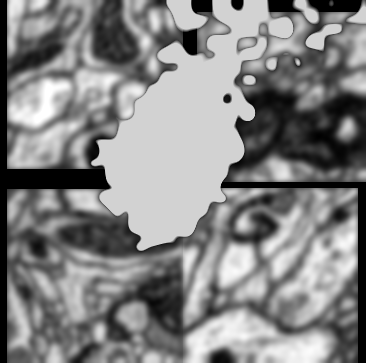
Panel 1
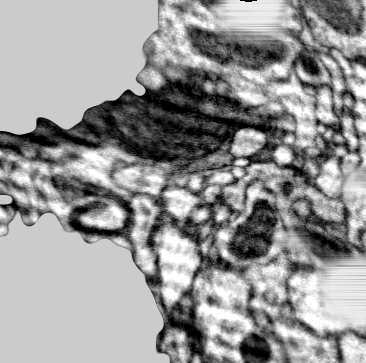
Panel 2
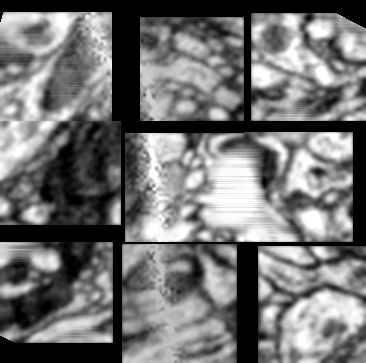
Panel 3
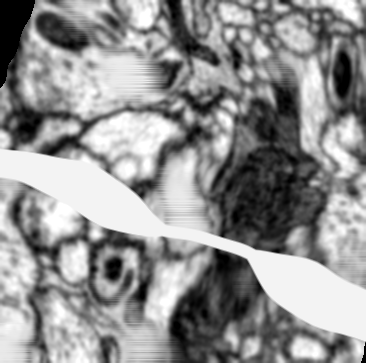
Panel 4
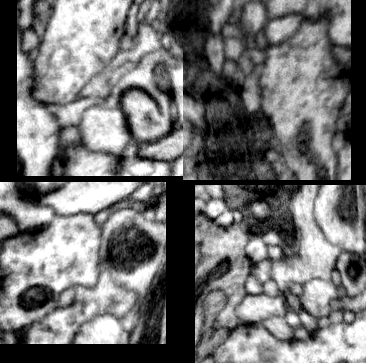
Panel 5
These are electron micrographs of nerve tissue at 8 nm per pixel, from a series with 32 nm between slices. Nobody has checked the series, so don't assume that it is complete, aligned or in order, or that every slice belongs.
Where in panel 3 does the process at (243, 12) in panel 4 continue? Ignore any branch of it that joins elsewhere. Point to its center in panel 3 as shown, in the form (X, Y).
(261, 78)

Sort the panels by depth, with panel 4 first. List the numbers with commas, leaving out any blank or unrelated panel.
4, 5, 2, 1, 3

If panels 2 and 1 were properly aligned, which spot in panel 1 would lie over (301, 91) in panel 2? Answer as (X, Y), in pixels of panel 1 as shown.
(66, 273)

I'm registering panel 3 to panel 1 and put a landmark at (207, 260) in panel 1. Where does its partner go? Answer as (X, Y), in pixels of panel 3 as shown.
(228, 253)

